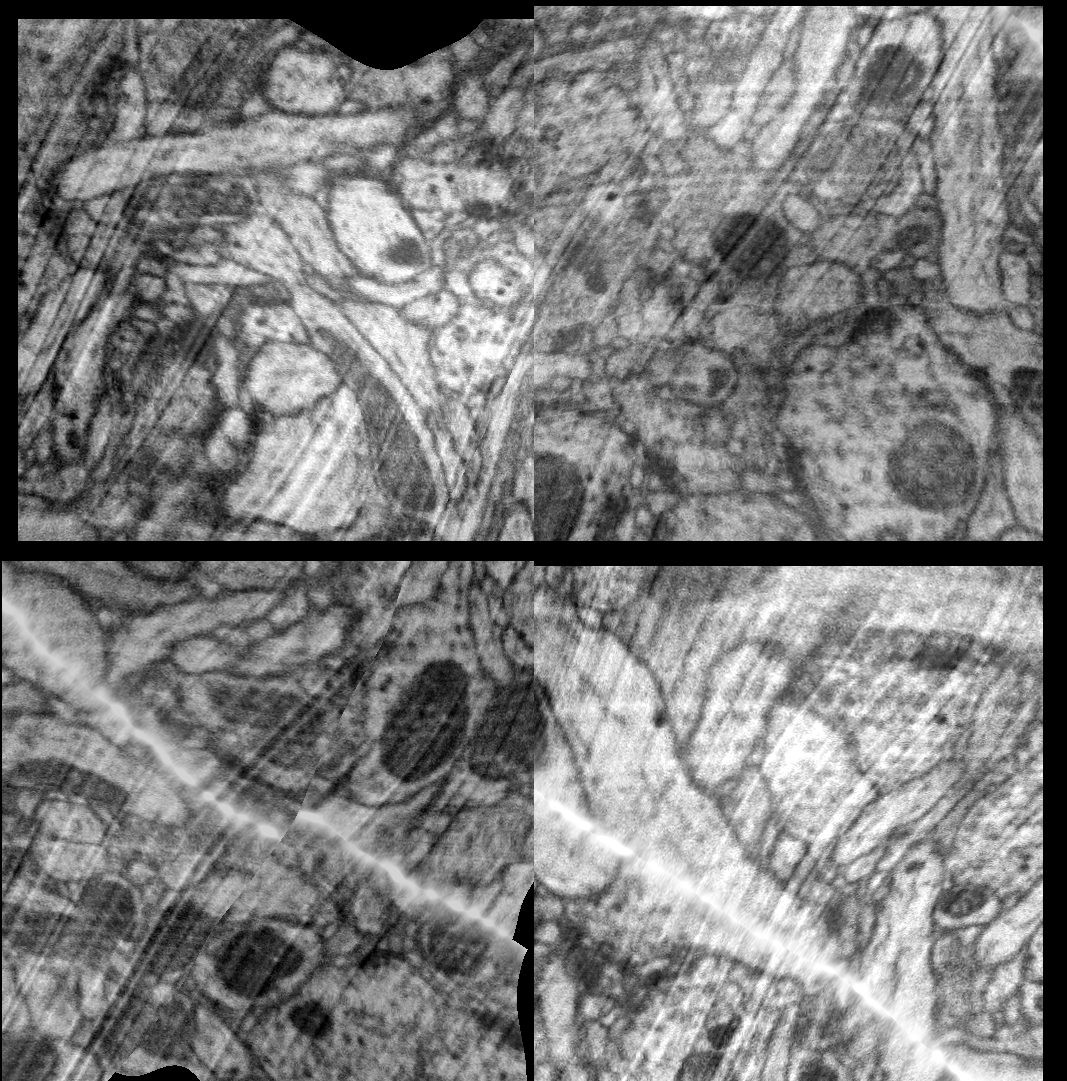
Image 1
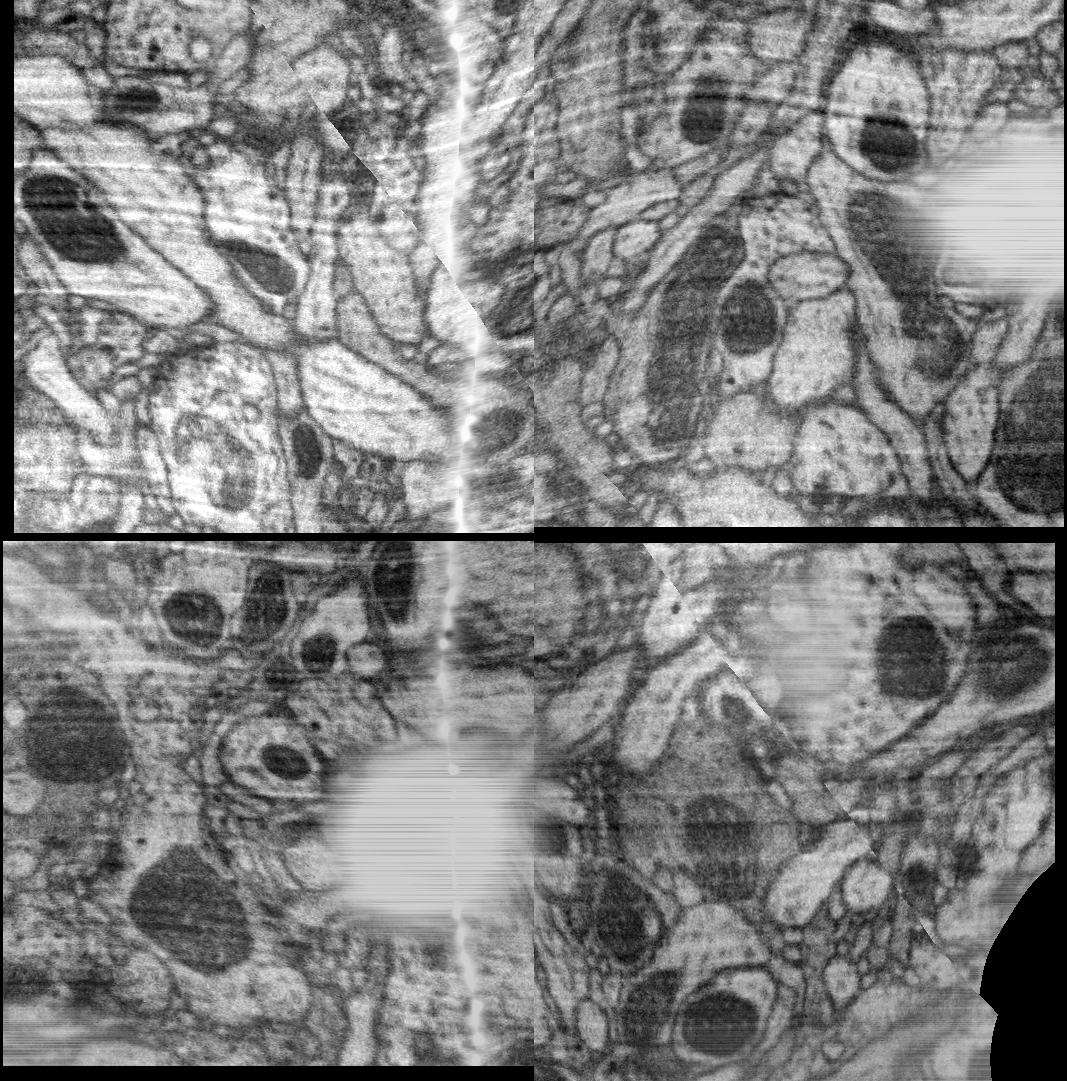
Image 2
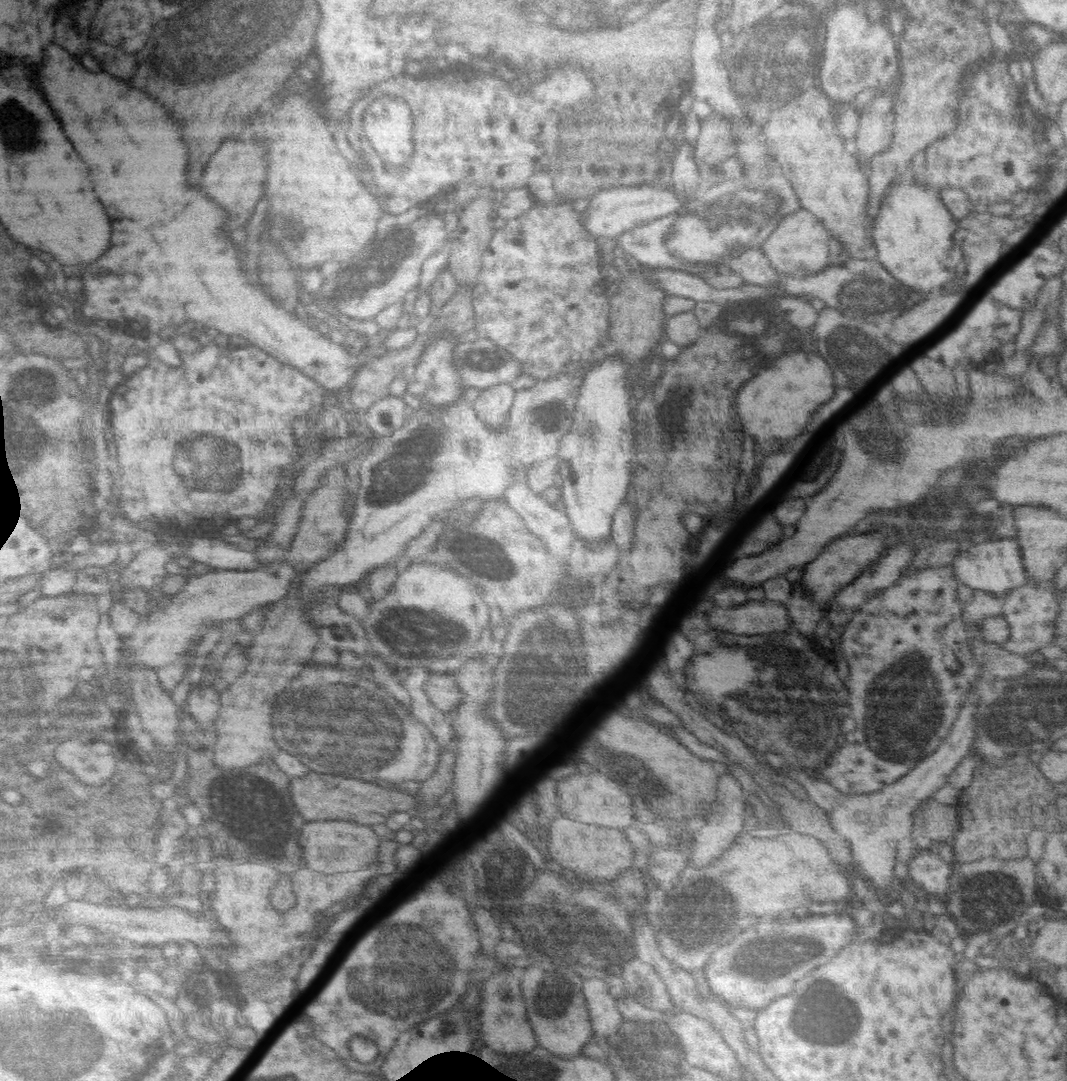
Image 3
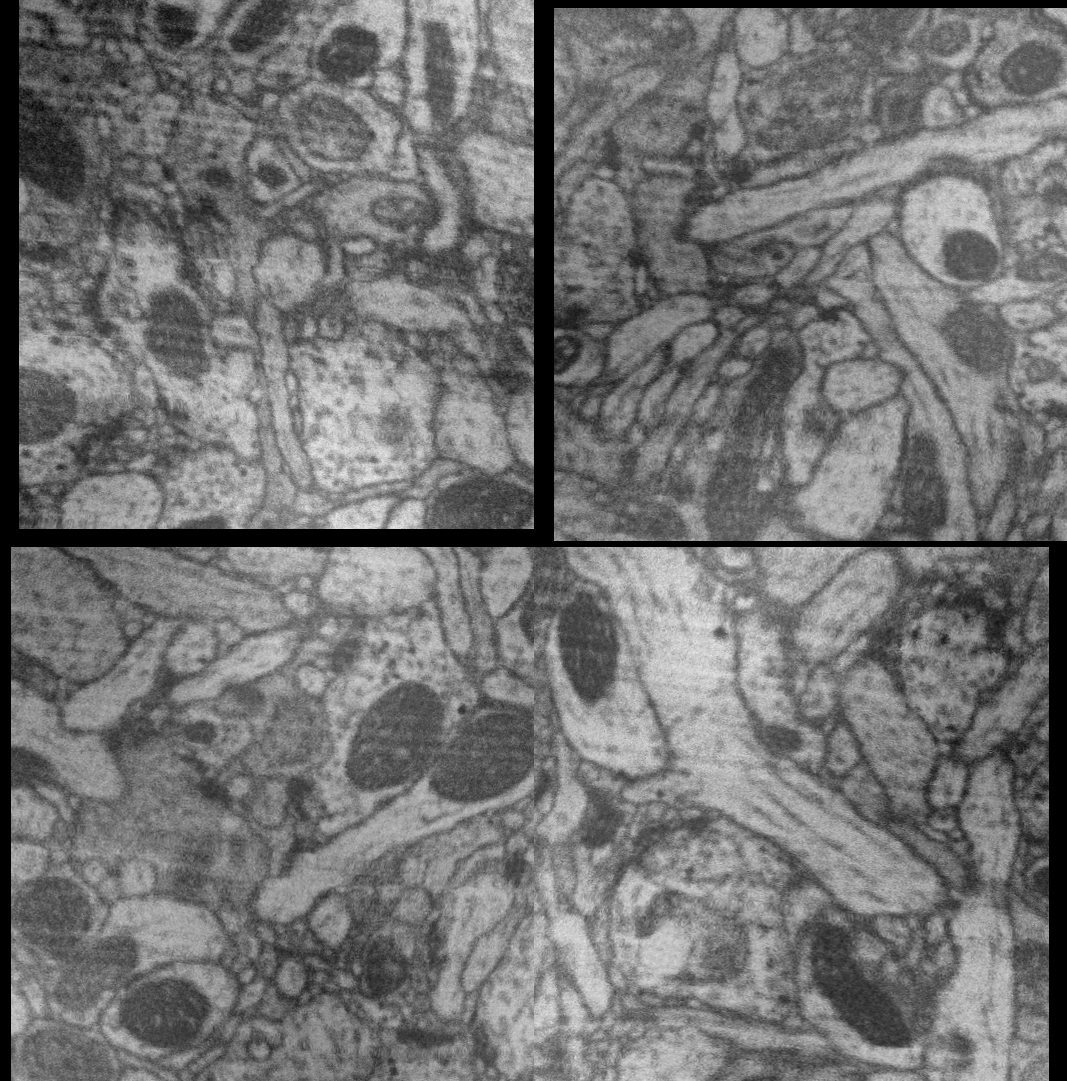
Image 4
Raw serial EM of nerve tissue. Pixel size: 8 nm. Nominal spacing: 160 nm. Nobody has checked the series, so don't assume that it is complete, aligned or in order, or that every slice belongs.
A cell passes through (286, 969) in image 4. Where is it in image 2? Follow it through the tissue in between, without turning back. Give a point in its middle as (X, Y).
(842, 980)

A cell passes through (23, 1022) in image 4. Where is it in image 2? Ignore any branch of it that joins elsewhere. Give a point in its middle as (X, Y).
(592, 1024)

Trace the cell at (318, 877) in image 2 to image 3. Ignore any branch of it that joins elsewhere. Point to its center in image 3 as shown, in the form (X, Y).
(329, 847)

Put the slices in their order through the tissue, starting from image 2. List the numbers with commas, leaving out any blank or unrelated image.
2, 4, 1, 3

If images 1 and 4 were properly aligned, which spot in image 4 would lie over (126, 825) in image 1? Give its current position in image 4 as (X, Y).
(94, 831)

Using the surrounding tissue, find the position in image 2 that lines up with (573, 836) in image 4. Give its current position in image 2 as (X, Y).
(90, 361)

